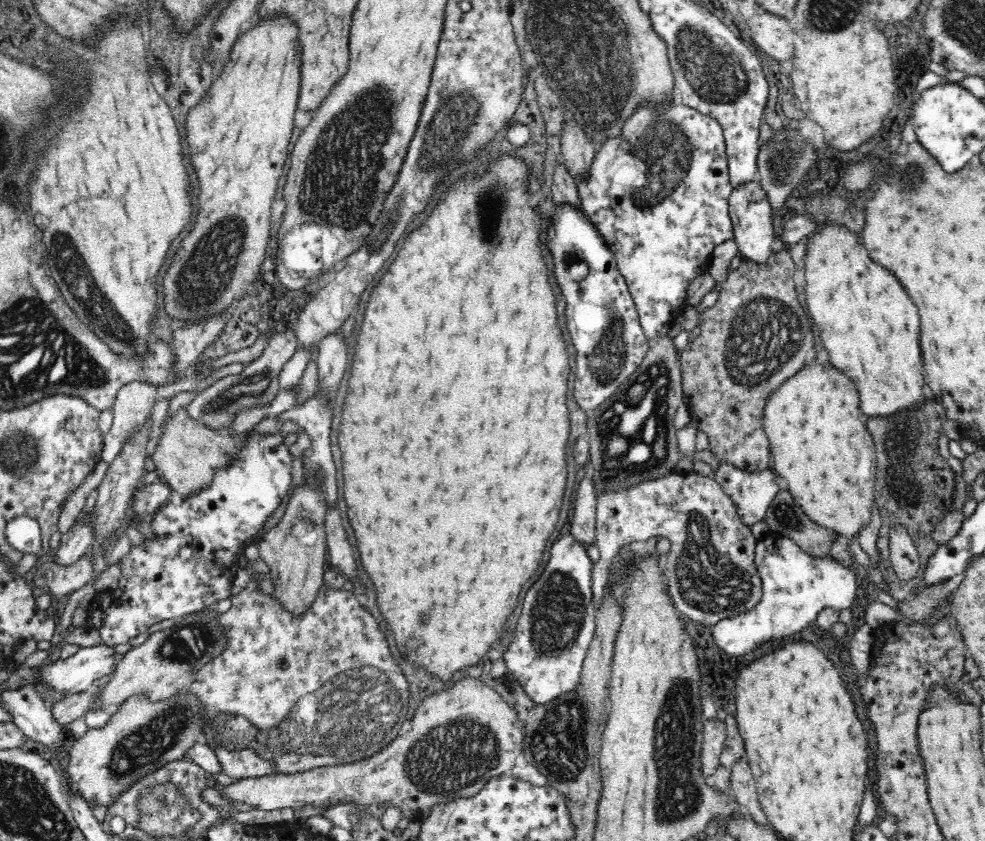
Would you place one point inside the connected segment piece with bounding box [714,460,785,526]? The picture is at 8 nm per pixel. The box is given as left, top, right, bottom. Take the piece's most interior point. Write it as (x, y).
(752, 492)

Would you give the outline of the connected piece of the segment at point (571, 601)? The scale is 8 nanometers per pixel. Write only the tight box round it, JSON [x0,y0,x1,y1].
[503,530,595,705]

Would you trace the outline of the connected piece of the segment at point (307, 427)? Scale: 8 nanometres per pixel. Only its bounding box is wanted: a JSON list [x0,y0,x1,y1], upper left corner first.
[267,397,337,504]

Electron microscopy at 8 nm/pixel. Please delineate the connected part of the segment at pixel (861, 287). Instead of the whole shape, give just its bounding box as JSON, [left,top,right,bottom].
[804,222,924,416]

